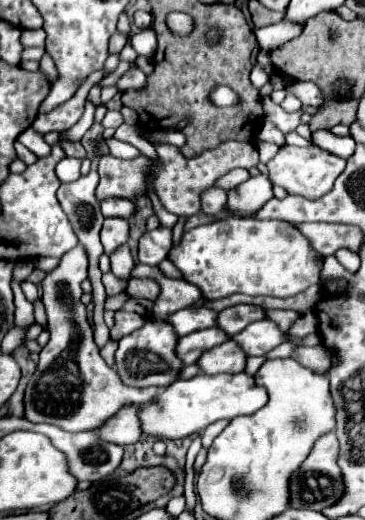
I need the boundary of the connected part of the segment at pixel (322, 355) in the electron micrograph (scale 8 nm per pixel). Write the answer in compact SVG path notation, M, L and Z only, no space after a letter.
M295 346L293 350L293 360L297 360L299 364L319 372L319 374L325 374L327 368L331 366L329 362L329 354L327 354L327 348L325 346L317 346L317 348L305 348L305 346Z

